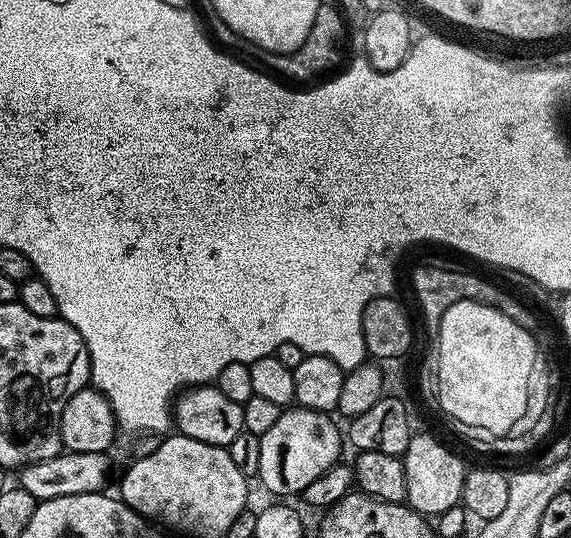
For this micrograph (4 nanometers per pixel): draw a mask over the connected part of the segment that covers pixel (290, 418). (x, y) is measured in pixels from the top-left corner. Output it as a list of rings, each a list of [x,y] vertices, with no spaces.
[[[289,407],[282,411],[279,423],[260,437],[257,477],[267,492],[278,493],[281,499],[289,499],[292,493],[301,495],[309,484],[338,464],[343,433],[337,430],[333,419],[330,414],[314,409]]]

